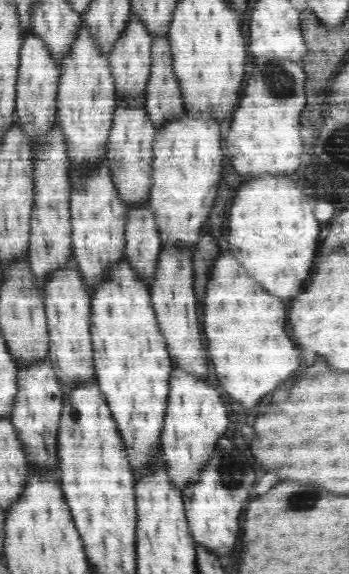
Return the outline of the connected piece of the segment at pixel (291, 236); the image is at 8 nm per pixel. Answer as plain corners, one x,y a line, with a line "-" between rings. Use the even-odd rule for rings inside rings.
260,175
238,189
228,219
227,249
242,267
246,267
246,271
272,295
300,295
316,257
316,251
310,249
318,247
320,235
320,223
304,191
288,177

